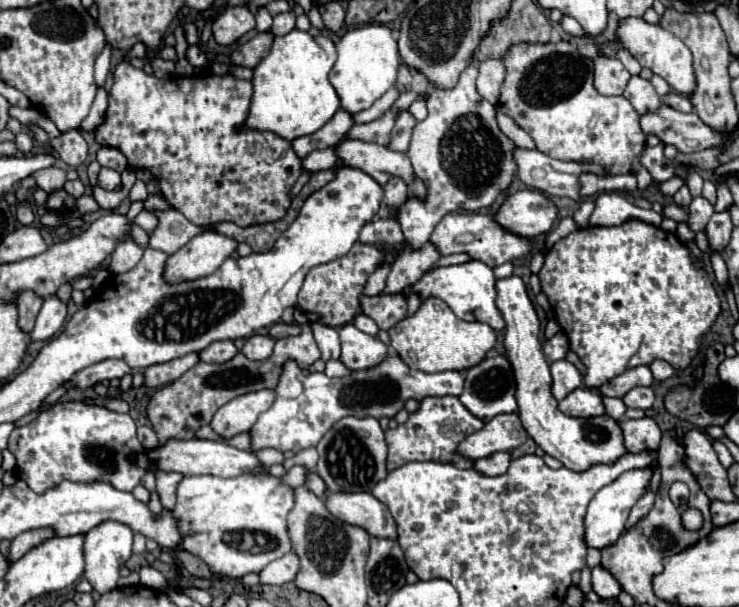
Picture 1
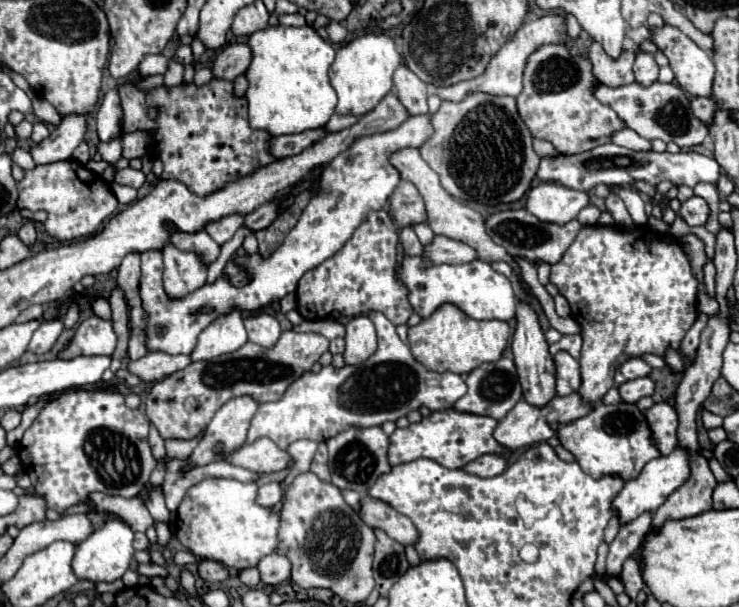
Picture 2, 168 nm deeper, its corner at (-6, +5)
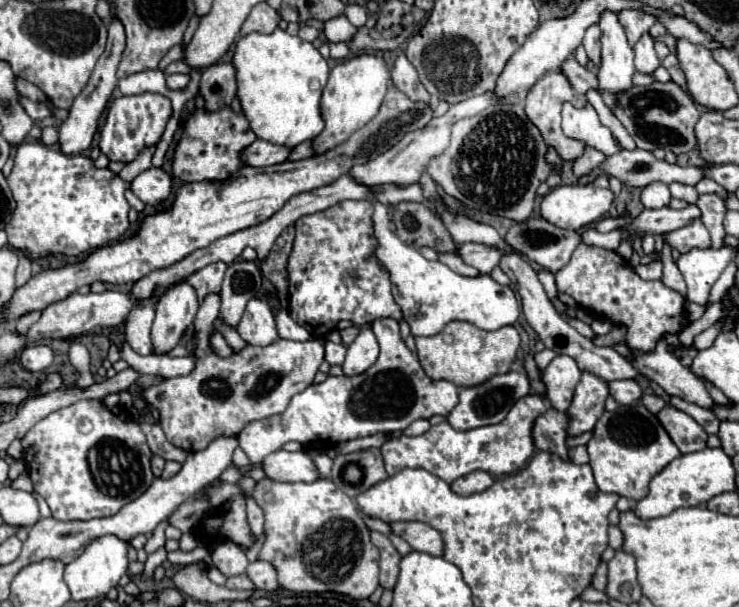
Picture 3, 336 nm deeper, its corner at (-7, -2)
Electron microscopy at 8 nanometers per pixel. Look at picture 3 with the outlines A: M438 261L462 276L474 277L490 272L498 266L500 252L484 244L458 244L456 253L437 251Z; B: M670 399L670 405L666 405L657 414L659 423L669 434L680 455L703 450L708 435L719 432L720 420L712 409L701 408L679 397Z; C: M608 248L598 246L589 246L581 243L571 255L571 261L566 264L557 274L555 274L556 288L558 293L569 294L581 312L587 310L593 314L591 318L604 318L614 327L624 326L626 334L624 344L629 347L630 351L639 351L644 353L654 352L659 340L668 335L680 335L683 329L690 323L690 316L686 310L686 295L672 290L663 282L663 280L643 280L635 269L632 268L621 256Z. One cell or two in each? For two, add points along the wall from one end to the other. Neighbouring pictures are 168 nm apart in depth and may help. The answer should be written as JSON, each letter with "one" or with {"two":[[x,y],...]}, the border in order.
{"A":{"two":[[455,255],[467,263],[479,273]]},"B":{"two":[[670,405],[672,404],[688,413],[707,435]]},"C":"one"}

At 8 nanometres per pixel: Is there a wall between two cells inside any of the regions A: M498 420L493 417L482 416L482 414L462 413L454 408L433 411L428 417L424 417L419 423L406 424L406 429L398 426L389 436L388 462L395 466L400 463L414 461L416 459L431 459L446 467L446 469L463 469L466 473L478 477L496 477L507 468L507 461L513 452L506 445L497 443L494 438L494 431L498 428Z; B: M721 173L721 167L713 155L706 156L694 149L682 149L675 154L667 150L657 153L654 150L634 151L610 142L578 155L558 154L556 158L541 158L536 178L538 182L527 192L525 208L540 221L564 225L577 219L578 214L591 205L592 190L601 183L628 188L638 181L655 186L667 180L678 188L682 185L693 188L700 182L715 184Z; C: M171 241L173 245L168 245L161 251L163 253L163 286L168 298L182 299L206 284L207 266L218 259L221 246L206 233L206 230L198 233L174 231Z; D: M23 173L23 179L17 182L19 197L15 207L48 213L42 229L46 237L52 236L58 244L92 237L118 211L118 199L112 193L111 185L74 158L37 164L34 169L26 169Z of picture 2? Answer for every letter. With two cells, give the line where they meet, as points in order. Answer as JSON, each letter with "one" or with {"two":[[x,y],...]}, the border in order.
{"A":{"two":[[507,459],[494,452],[486,453],[474,458],[462,468]]},"B":{"two":[[538,182],[556,180],[566,187],[587,190],[590,193]]},"C":{"two":[[172,246],[193,252],[206,266]]},"D":"one"}

